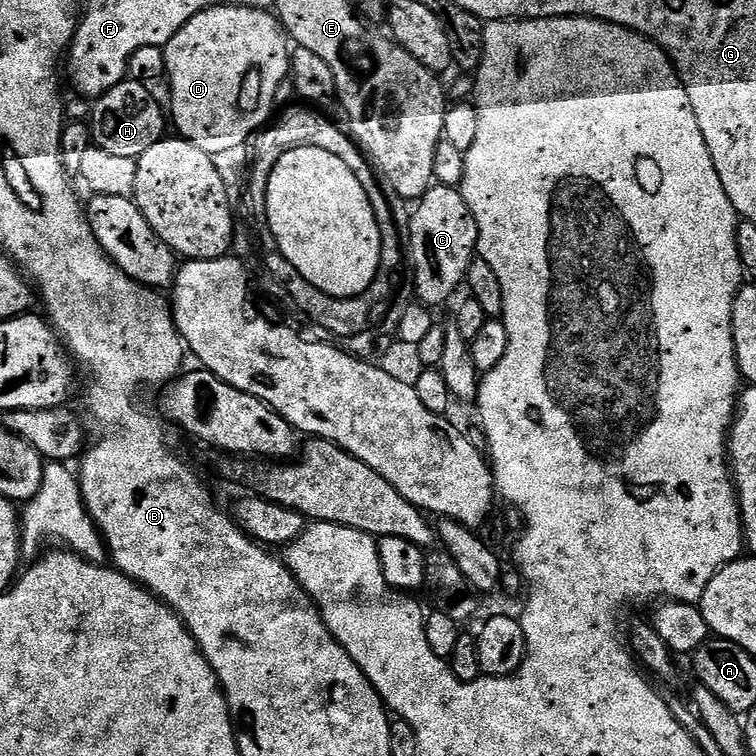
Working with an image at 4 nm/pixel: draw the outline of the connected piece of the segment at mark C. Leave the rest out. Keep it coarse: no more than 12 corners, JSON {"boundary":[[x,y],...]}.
{"boundary":[[436,184],[406,232],[419,303],[465,283],[478,230],[459,188]]}

